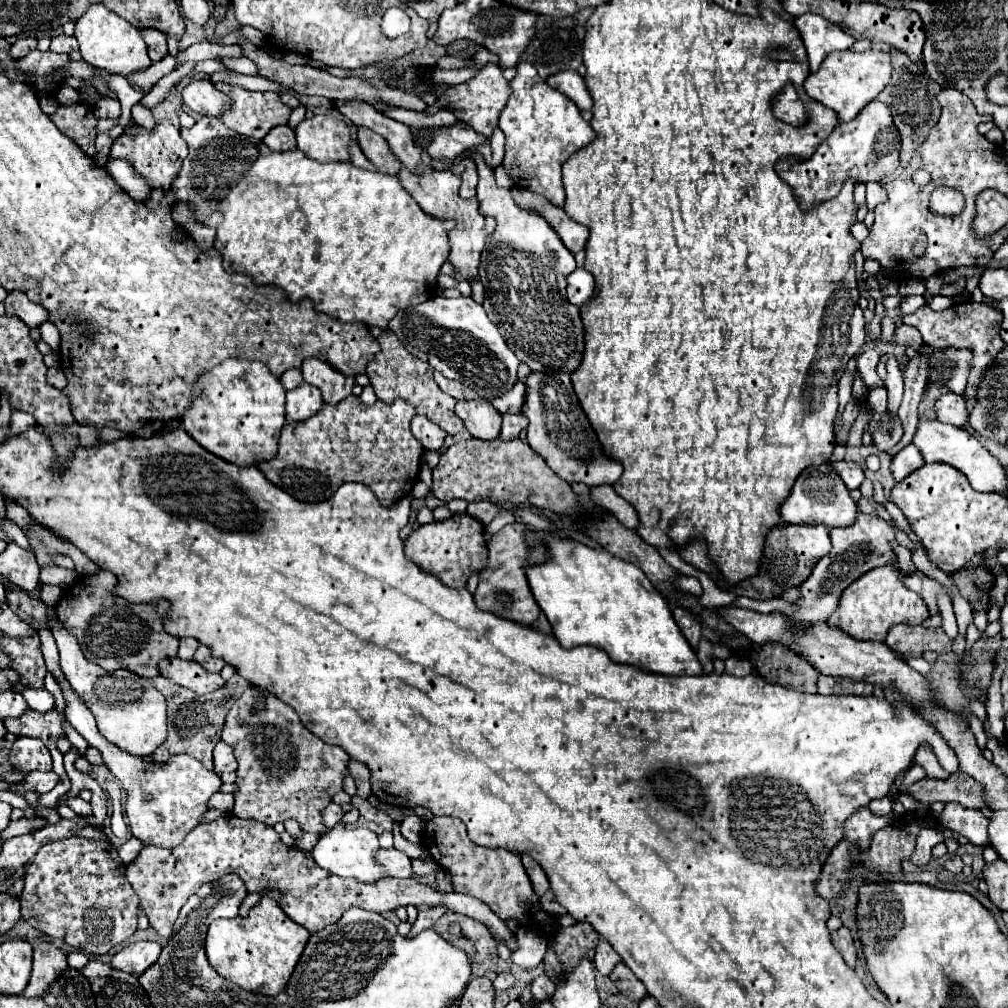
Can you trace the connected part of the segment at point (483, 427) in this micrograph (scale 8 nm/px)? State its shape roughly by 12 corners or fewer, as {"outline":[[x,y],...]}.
{"outline":[[488,401],[456,403],[472,437],[496,439],[502,415]]}

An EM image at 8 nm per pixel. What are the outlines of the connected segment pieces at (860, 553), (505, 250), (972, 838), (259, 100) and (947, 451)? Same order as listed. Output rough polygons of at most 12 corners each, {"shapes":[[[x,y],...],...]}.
{"shapes":[[[858,513],[800,585],[800,625],[826,621],[862,573],[892,565],[896,531]],[[480,153],[484,309],[532,371],[574,373],[574,255]],[[946,803],[940,825],[976,847],[990,847],[990,819],[980,809]],[[214,83],[228,95],[222,123],[262,139],[288,123],[290,107],[276,93]],[[918,417],[912,443],[976,491],[1006,493],[1004,467],[968,431]]]}

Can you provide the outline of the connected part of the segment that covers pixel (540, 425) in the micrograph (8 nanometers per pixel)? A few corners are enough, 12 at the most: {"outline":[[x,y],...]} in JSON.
{"outline":[[530,373],[528,445],[566,483],[614,485],[568,373]]}

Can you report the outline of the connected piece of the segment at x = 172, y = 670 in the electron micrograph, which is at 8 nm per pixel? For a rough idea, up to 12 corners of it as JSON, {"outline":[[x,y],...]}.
{"outline":[[162,659],[158,669],[176,685],[206,695],[224,687],[220,673],[194,659]]}

